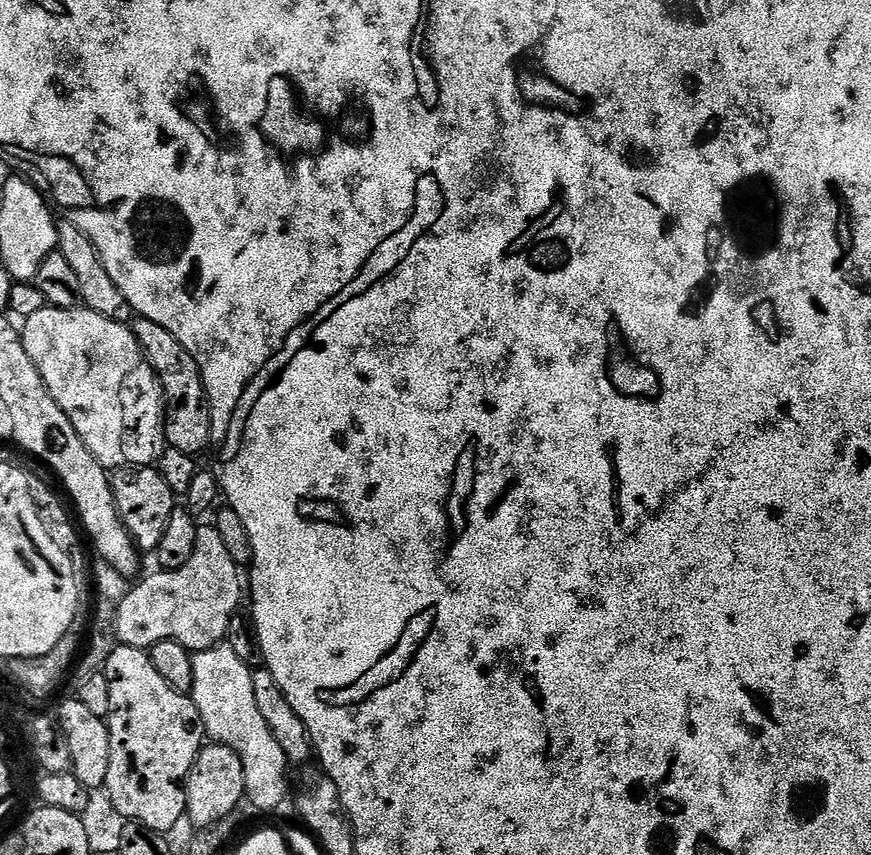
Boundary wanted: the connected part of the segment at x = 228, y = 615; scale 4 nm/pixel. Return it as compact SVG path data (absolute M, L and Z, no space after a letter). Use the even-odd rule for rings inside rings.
M197 527L194 554L190 554L190 562L182 570L156 570L137 588L129 587L117 610L119 643L125 648L151 650L158 642L173 640L192 654L221 643L239 609L240 572L216 527Z

